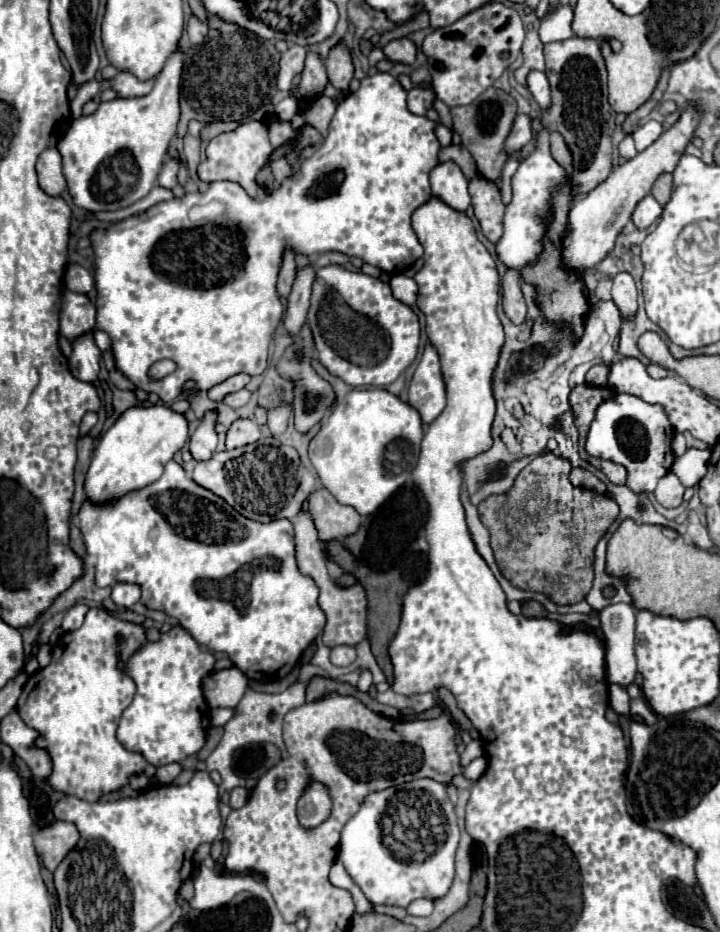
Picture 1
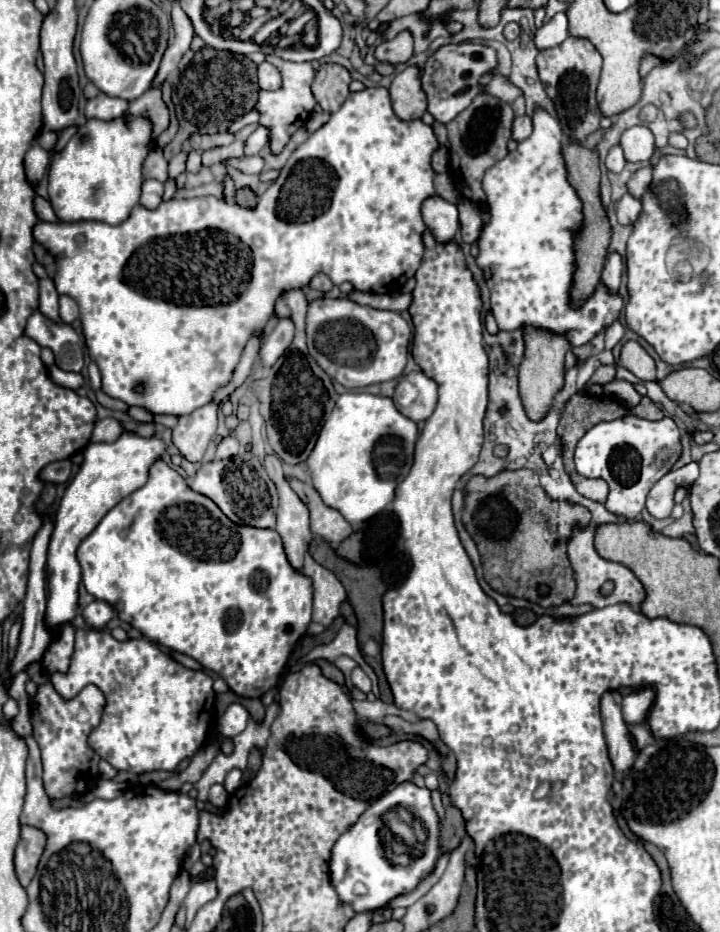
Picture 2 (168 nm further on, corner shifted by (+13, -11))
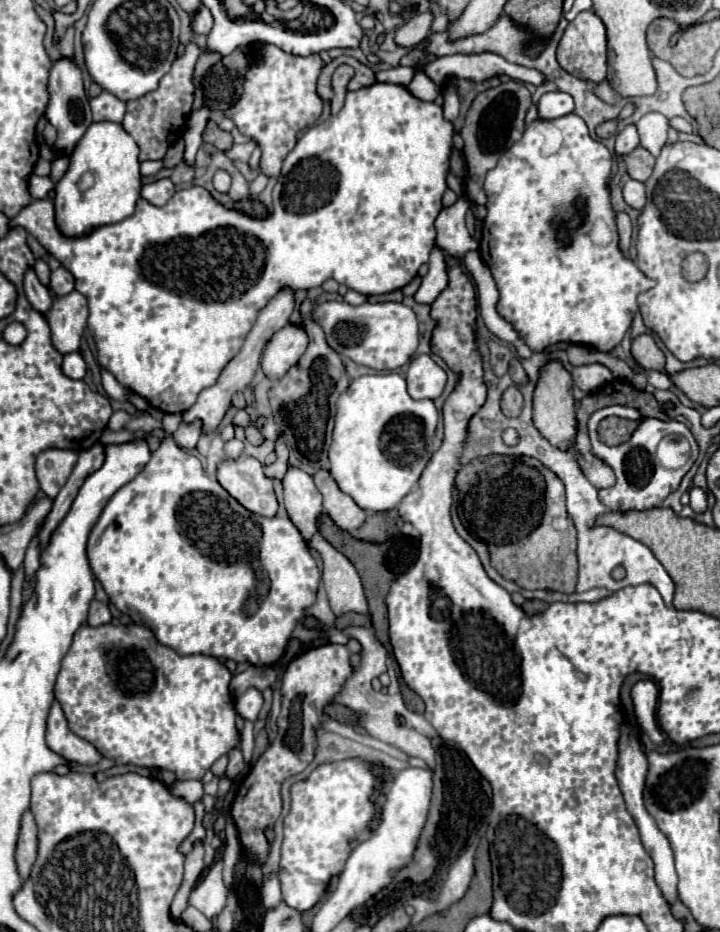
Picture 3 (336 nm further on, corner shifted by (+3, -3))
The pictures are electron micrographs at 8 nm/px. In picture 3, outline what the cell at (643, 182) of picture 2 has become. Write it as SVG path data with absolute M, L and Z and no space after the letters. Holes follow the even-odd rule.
M636 147L632 153L624 155L624 161L626 161L628 175L638 181L648 181L656 163L656 159L644 147Z

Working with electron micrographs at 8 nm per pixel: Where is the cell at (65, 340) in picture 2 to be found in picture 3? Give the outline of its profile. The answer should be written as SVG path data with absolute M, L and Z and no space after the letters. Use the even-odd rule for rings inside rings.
M26 269L24 273L24 293L36 311L46 313L52 307L52 293L38 281L34 269Z

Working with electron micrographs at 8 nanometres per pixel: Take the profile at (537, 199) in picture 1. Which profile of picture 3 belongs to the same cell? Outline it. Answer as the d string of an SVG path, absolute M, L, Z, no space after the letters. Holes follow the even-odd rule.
M570 113L554 121L532 121L523 133L522 138L516 145L512 145L498 165L488 171L486 181L484 181L484 191L486 191L486 219L482 227L482 259L486 267L490 269L496 289L498 289L498 315L504 317L518 337L532 349L532 351L542 351L554 343L576 343L576 345L590 345L590 349L596 349L600 353L610 353L616 345L620 345L624 333L630 329L634 315L638 313L638 303L636 297L650 289L654 285L652 279L648 279L632 259L628 259L620 247L618 247L618 233L616 233L616 223L614 223L614 209L610 203L610 167L612 167L612 155L610 151L600 143L594 141L588 133L588 127L582 117Z

